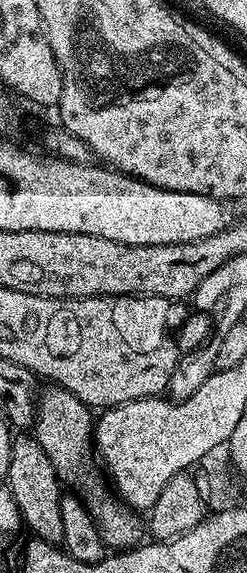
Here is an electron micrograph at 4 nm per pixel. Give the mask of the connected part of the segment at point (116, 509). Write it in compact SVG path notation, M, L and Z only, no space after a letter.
M51 383L48 389L38 394L35 411L33 436L41 443L41 451L49 455L49 463L53 463L55 472L60 475L71 473L75 481L79 481L78 492L87 507L87 512L99 528L104 546L111 551L126 551L140 544L139 517L126 501L120 499L108 478L102 472L91 473L91 453L93 457L93 413L75 393L62 389L60 385Z

